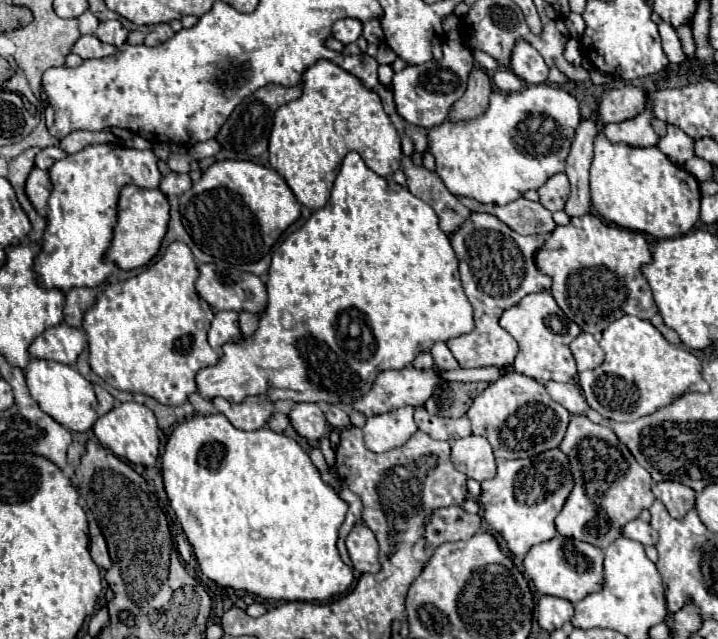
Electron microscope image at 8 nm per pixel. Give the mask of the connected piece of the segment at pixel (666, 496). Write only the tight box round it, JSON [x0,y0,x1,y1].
[652,481,694,519]

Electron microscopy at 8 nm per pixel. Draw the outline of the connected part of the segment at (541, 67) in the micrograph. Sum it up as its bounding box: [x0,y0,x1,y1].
[510,41,550,85]

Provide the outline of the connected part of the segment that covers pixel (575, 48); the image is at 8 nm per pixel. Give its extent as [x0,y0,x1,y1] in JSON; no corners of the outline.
[564,38,583,66]

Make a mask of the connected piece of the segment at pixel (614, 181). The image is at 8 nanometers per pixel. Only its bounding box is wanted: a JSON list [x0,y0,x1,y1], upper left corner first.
[590,133,700,239]

